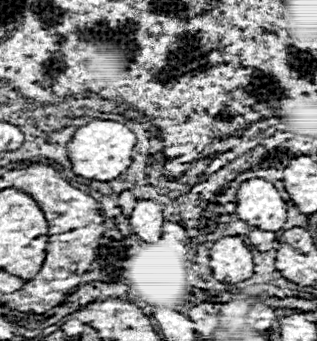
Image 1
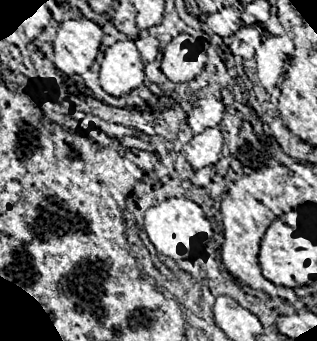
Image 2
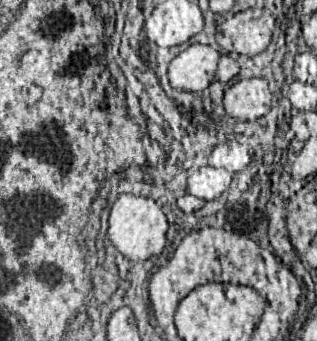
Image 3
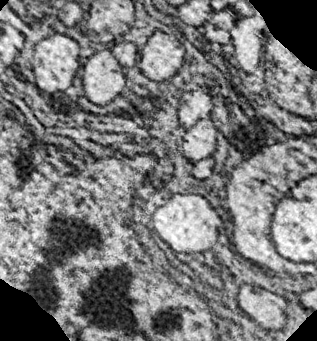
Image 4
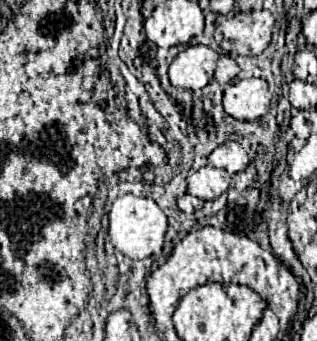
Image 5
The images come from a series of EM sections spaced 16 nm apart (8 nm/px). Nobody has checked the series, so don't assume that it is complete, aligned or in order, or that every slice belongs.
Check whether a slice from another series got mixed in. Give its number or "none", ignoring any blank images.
none

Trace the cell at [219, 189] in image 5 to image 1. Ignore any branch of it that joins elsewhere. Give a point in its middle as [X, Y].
[146, 217]

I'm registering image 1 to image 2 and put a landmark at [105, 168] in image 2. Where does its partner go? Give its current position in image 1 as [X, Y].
[194, 131]

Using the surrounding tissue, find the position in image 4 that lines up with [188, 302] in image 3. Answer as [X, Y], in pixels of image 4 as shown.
[278, 233]

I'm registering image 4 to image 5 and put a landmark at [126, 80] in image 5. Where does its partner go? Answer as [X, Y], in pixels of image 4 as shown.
[68, 137]

